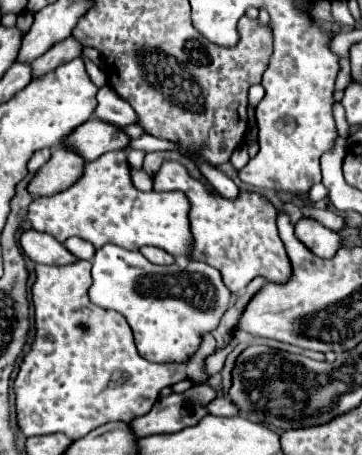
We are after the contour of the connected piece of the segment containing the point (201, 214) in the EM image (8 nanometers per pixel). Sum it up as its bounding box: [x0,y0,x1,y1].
[153,161,291,293]

